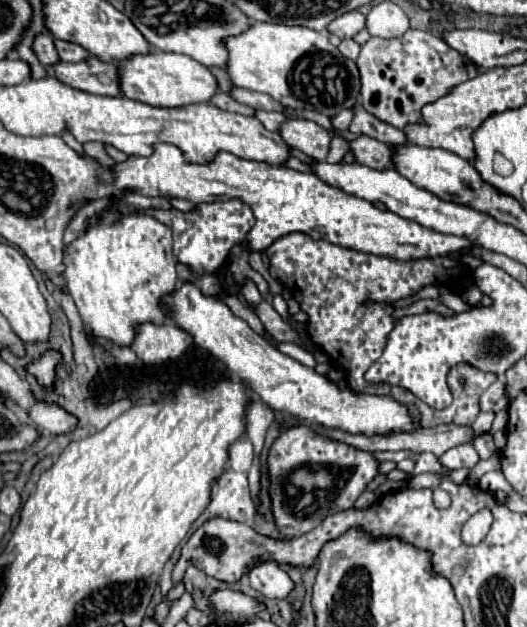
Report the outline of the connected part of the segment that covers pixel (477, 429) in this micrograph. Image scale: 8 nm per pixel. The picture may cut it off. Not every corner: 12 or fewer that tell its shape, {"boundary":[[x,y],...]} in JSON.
{"boundary":[[480,412],[470,424],[474,434],[490,430],[494,412]]}

